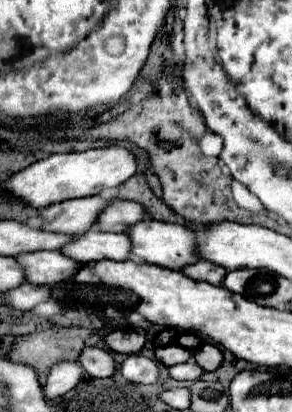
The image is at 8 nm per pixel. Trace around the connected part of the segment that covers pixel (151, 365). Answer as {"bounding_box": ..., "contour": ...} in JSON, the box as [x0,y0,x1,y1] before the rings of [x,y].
{"bounding_box":[119,354,159,384],"contour":[[[131,354],[125,358],[123,364],[119,364],[119,372],[129,382],[137,384],[153,384],[159,378],[159,368],[155,360],[149,360],[141,354]]]}

